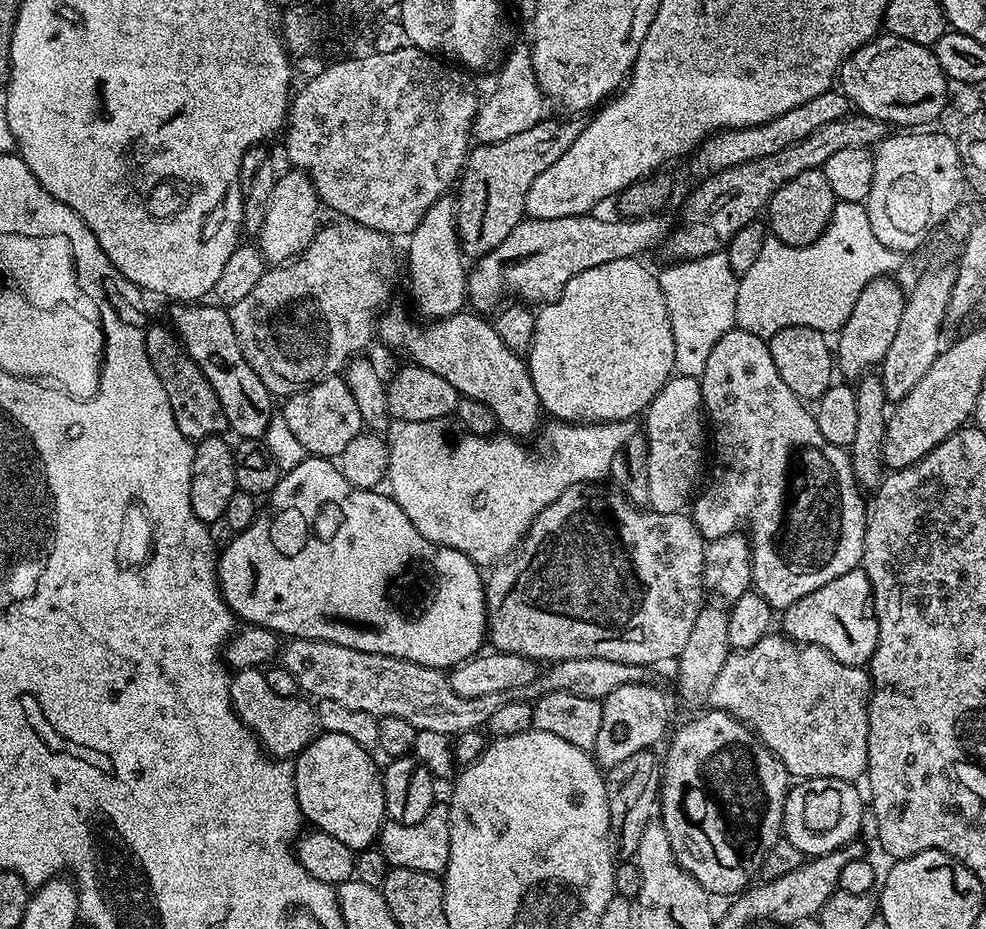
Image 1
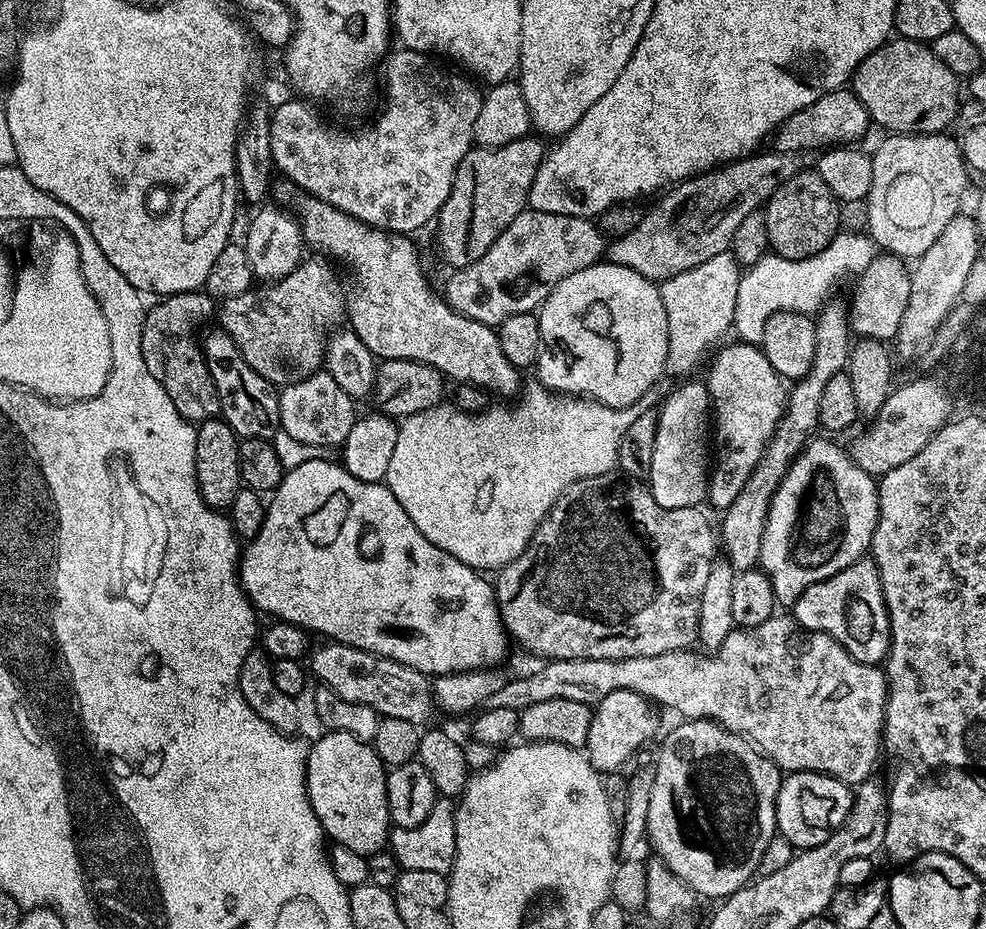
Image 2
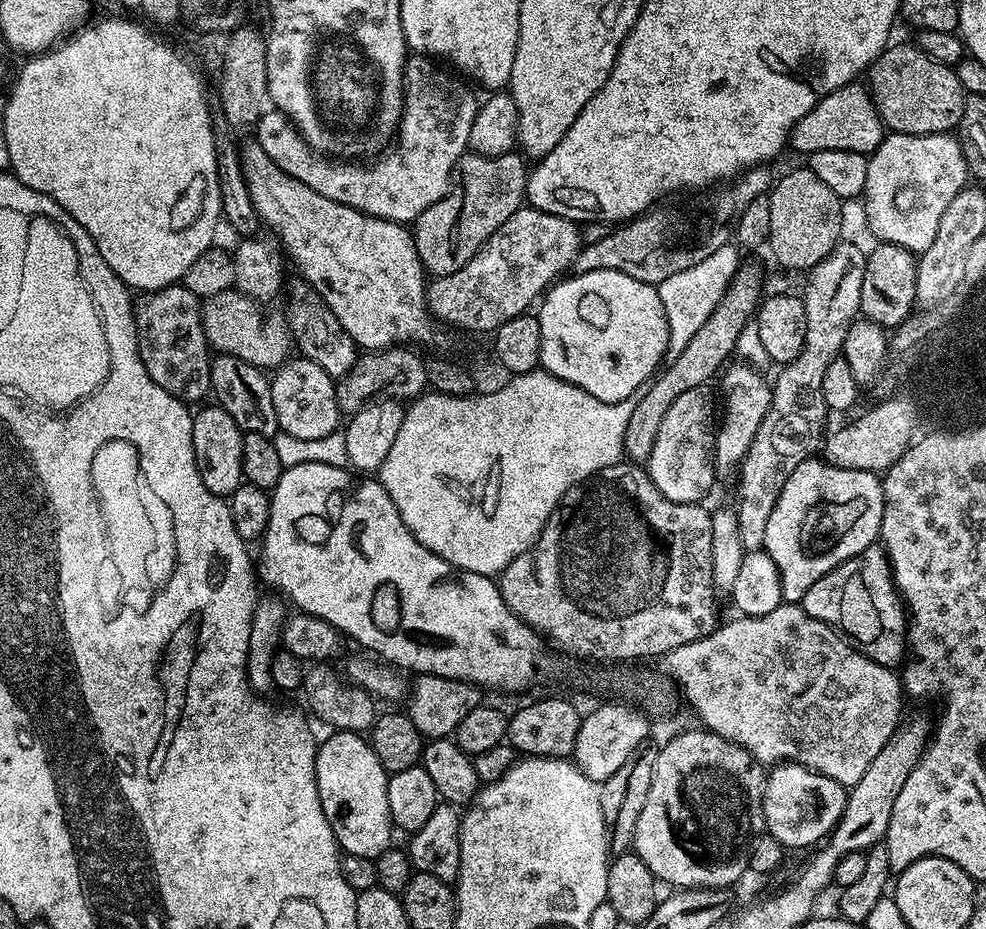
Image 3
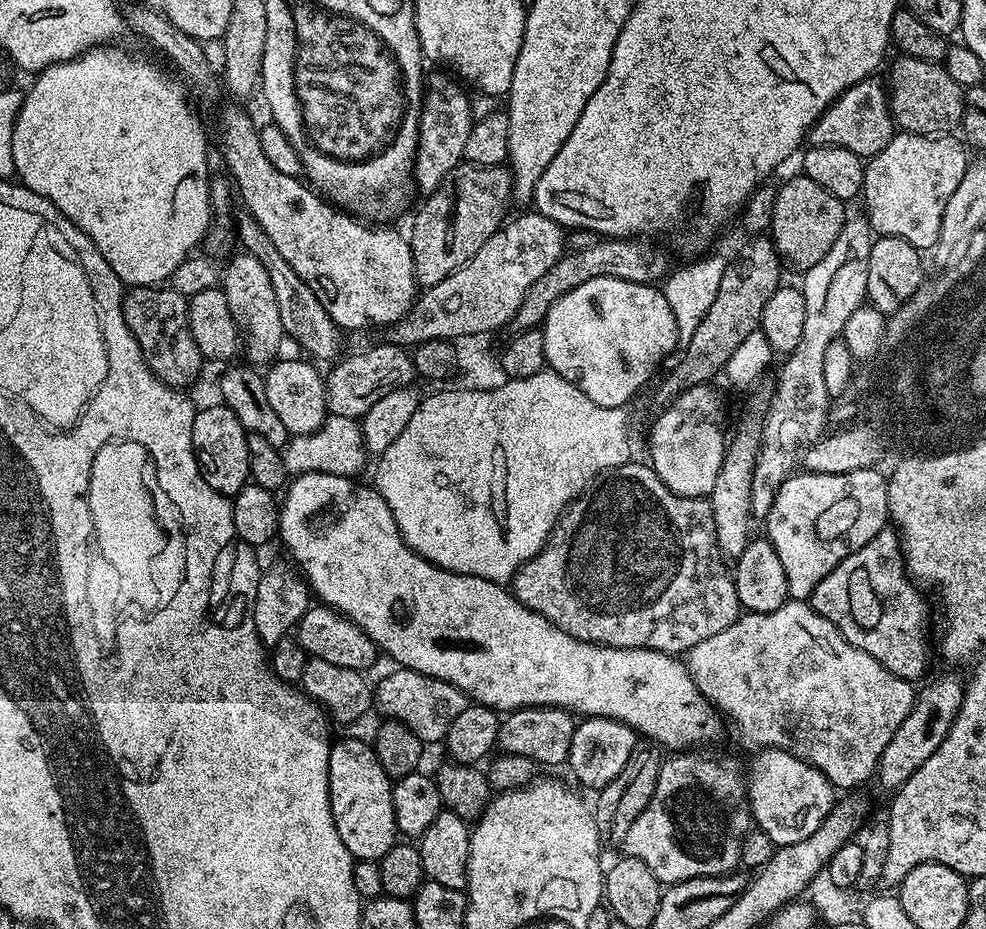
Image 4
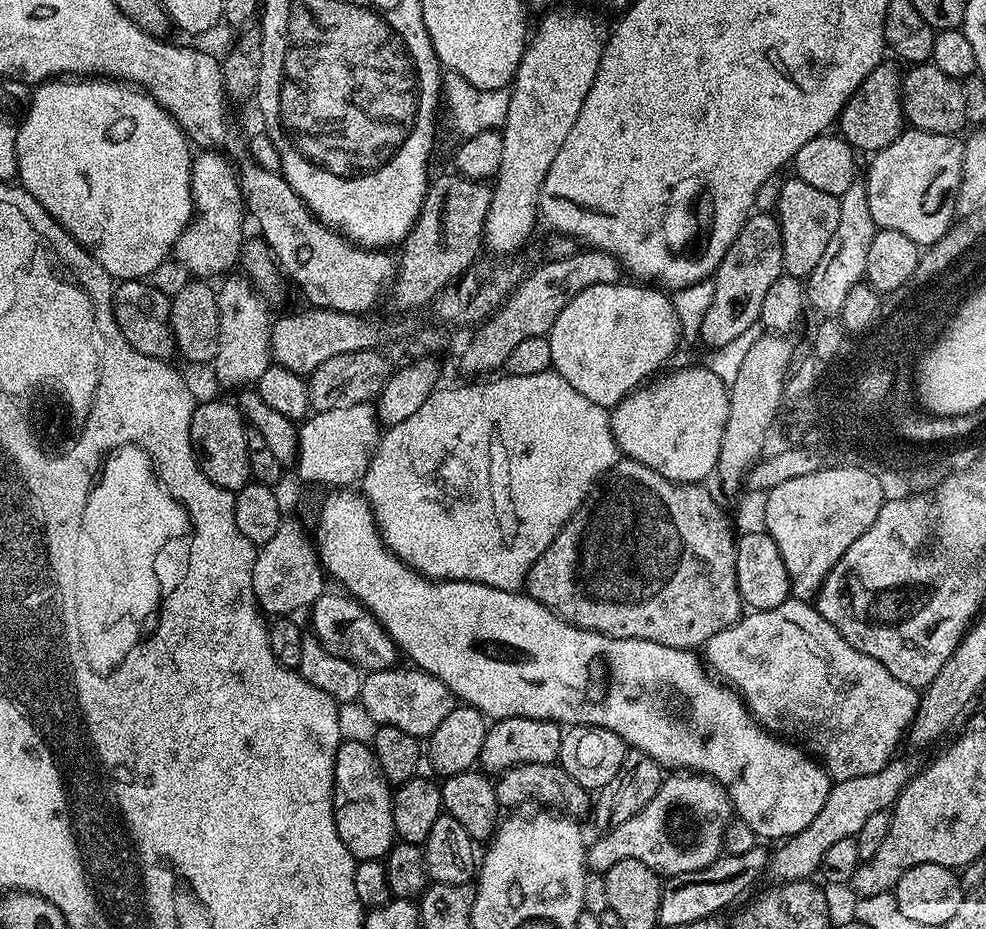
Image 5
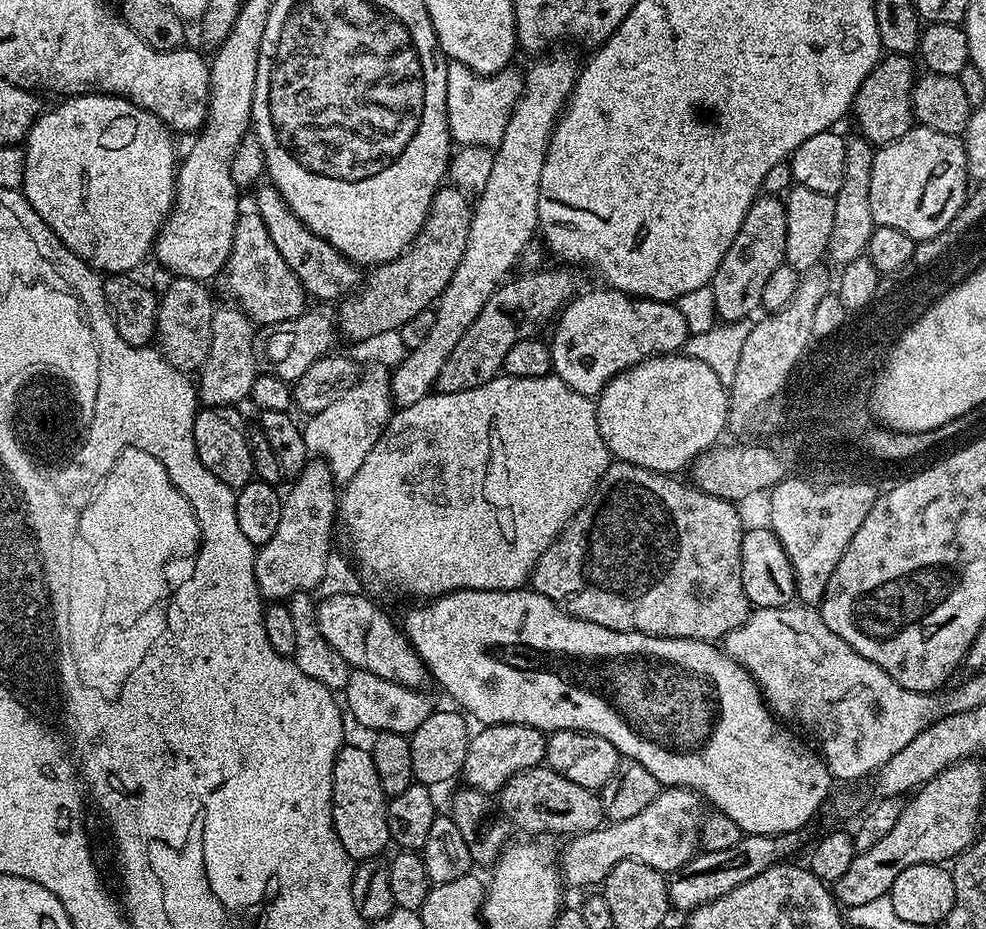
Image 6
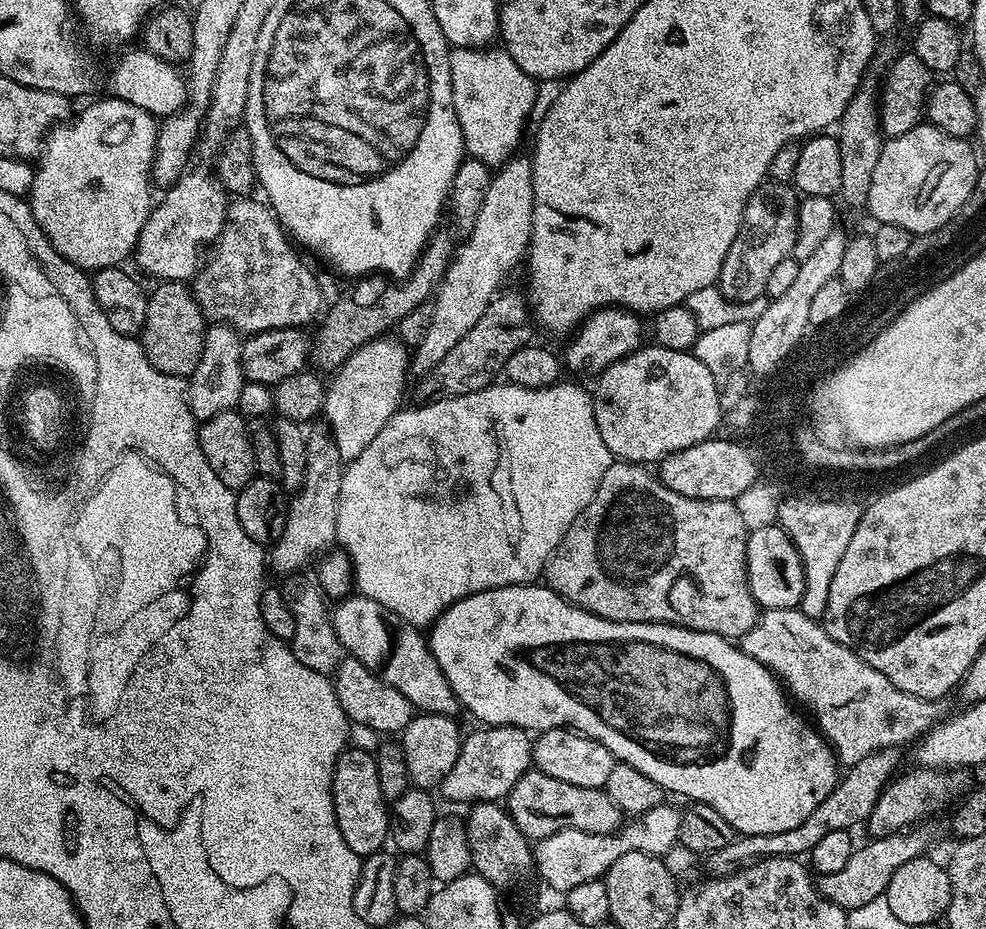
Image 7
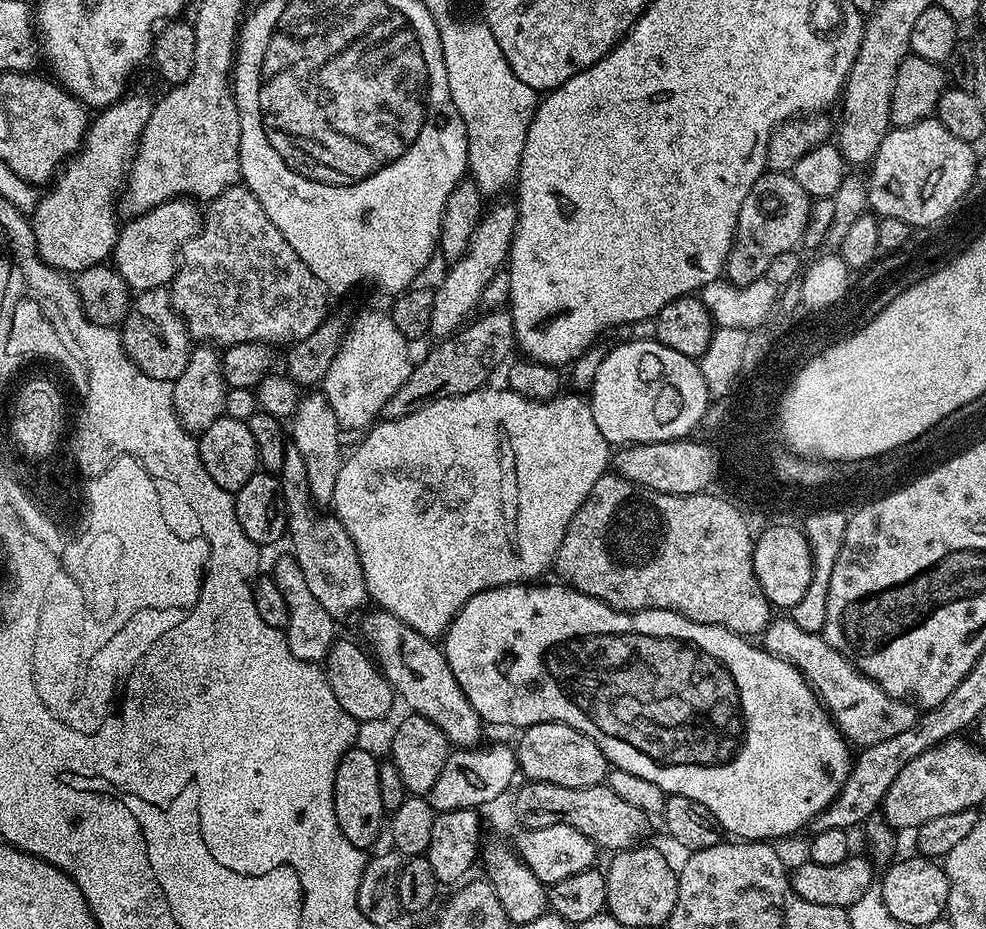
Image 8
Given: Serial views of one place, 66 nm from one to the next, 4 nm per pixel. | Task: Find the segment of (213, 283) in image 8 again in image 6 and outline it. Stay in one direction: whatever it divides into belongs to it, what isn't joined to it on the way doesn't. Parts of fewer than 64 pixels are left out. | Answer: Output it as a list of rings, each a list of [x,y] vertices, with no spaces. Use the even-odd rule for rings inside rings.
[[[248,210],[241,215],[234,230],[233,249],[222,271],[224,288],[233,296],[235,307],[248,315],[253,325],[273,324],[286,318],[301,316],[306,310],[306,293],[302,282],[286,266],[286,258],[278,254],[278,246],[266,230],[266,222],[255,210]]]

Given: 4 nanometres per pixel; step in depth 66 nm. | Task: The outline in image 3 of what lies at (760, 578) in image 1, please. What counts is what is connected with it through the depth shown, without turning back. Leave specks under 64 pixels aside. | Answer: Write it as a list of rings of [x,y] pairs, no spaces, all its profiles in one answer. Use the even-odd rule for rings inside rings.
[[[735,362],[729,363],[723,369],[719,380],[720,388],[724,391],[724,408],[722,404],[723,416],[716,430],[716,449],[712,455],[712,465],[722,481],[730,478],[732,480],[737,475],[751,443],[754,442],[759,424],[771,406],[773,385],[768,380],[764,381],[763,374],[755,372],[750,365]],[[824,458],[802,461],[782,486],[766,525],[763,546],[780,576],[784,600],[800,604],[818,578],[873,547],[880,535],[883,513],[884,486],[877,473],[840,468]]]

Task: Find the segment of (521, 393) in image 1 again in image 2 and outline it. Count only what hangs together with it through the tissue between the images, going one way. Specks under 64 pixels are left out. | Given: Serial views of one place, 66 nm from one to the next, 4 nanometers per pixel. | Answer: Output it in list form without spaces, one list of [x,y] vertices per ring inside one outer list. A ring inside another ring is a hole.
[[[280,182],[280,185],[275,185],[274,196],[276,196],[281,205],[290,205],[291,211],[294,213],[297,220],[300,221],[300,233],[304,235],[304,243],[309,249],[321,248],[325,257],[331,258],[333,261],[344,260],[346,267],[352,271],[352,276],[356,279],[356,284],[360,287],[360,293],[356,297],[351,297],[350,303],[346,308],[346,320],[350,325],[352,331],[356,332],[358,338],[366,344],[367,350],[372,352],[377,361],[383,362],[386,360],[413,360],[414,362],[422,362],[426,366],[430,366],[434,370],[438,370],[440,375],[447,378],[449,381],[458,384],[470,384],[474,388],[482,388],[487,390],[493,397],[496,396],[509,396],[509,398],[515,397],[522,388],[522,376],[521,369],[516,368],[510,362],[510,358],[506,358],[506,354],[502,354],[502,346],[498,342],[496,337],[497,329],[491,324],[483,324],[482,322],[474,322],[474,318],[466,318],[462,313],[455,312],[448,301],[444,299],[443,295],[432,293],[431,288],[428,286],[427,280],[424,278],[424,268],[420,265],[420,252],[416,249],[416,244],[411,235],[401,234],[399,232],[384,232],[380,228],[372,228],[369,224],[363,224],[362,221],[354,219],[350,214],[346,214],[342,210],[338,210],[334,206],[330,206],[330,202],[322,202],[317,196],[311,196],[308,192],[305,192],[296,187],[291,182]]]

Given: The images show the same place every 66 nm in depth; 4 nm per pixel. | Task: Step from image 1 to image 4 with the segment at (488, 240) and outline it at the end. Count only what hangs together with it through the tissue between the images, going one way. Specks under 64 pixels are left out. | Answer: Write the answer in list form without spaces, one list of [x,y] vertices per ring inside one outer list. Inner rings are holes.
[[[462,162],[446,174],[444,183],[425,200],[428,201],[412,220],[410,243],[416,263],[416,283],[429,288],[442,282],[442,278],[450,278],[454,270],[466,266],[466,262],[470,262],[505,223],[509,215],[508,204],[513,203],[512,173],[498,164],[482,166]]]

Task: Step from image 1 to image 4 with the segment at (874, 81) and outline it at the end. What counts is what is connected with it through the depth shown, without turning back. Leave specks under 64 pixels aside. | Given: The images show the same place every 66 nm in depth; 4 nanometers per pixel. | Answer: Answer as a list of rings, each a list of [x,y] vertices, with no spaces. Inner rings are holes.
[[[903,54],[897,57],[886,79],[888,109],[892,111],[895,127],[916,136],[948,134],[959,129],[964,113],[964,89],[946,74],[943,63],[931,64]]]

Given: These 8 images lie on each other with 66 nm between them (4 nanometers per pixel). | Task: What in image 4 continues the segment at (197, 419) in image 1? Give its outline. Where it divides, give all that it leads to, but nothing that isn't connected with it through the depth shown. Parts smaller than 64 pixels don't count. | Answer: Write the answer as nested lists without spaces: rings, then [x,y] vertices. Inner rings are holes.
[[[132,286],[124,293],[122,302],[122,318],[134,334],[138,346],[144,351],[148,365],[156,377],[177,390],[188,390],[188,387],[200,376],[200,367],[206,364],[204,355],[198,350],[198,342],[194,342],[194,334],[190,334],[188,325],[188,297],[178,293],[171,286]]]

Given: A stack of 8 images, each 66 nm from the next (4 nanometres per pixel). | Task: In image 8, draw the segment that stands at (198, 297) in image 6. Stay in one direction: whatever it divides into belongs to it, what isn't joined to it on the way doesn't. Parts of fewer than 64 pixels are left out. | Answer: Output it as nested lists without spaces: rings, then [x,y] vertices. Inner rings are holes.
[[[167,287],[135,293],[119,333],[128,357],[138,366],[138,370],[142,370],[142,374],[150,374],[150,378],[174,382],[182,370],[186,370],[186,362],[190,362],[194,341],[184,320],[172,305]]]

